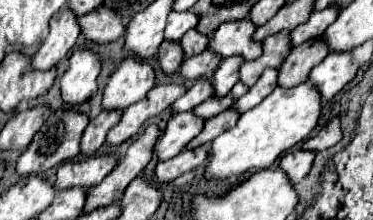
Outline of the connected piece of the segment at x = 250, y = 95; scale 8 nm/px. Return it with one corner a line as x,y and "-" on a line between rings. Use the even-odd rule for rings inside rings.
265,69
263,75
259,77
259,81
233,105
233,109
239,111
239,113
245,113
245,111
253,109
253,107
259,105
275,87
277,87
277,69

